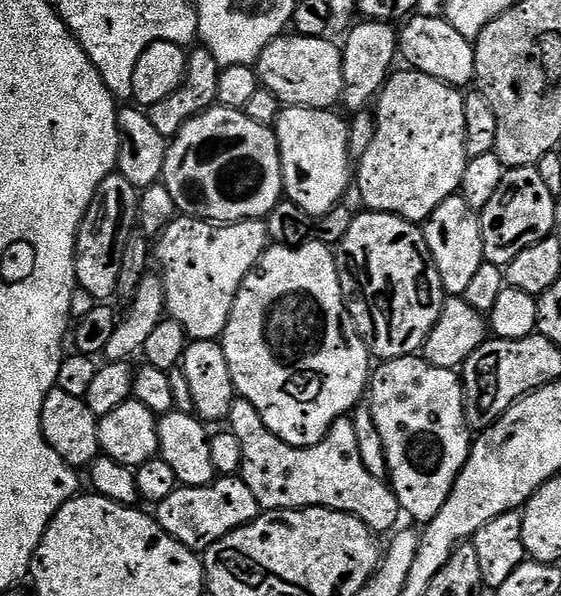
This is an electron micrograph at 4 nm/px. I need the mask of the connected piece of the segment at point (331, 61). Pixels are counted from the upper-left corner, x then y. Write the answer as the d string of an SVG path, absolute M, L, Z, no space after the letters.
M285 34L272 40L254 65L261 85L280 99L281 105L298 108L335 109L341 103L342 52L331 44L331 39L319 36Z

